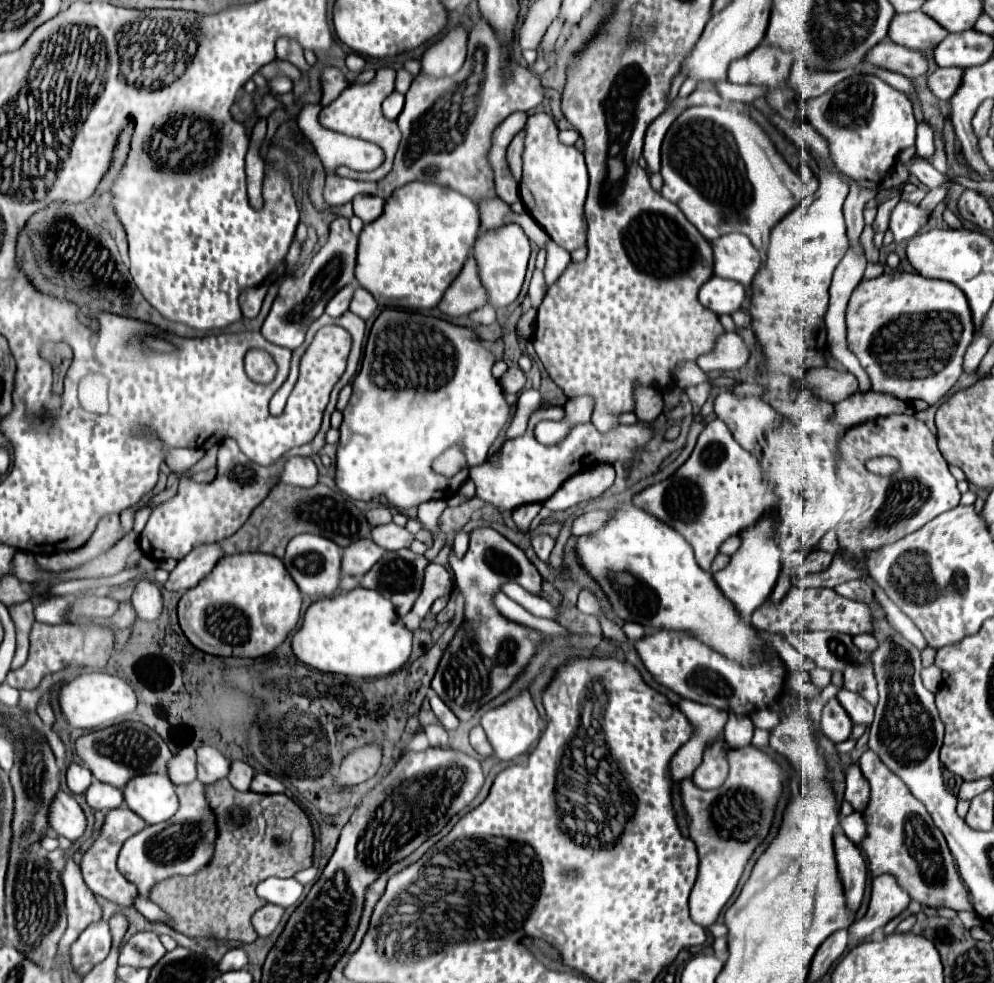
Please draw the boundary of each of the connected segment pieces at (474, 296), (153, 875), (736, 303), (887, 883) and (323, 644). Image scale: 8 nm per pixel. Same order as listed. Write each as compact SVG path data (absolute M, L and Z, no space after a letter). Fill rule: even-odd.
M470 257L464 265L464 273L460 273L460 279L456 279L452 289L448 289L448 293L442 297L438 309L448 317L460 317L482 305L486 305L484 287L478 281L476 261Z
M194 781L192 785L178 785L176 793L180 799L176 815L160 825L148 825L140 833L136 833L136 837L130 837L118 857L120 873L136 885L142 897L150 897L152 887L164 879L198 873L200 869L204 869L204 865L208 865L208 861L212 861L214 855L218 825L216 813L206 799L204 783Z
M714 275L702 285L698 299L704 307L712 309L716 315L724 313L732 315L746 303L746 287L732 279L722 279Z
M880 875L872 881L872 891L870 891L870 905L868 911L862 919L856 919L850 927L848 933L850 937L860 943L868 939L876 929L882 929L890 919L900 915L910 903L908 893L896 885L896 879L892 875Z
M356 587L348 593L338 593L330 599L326 597L326 599L312 603L304 615L302 629L292 639L292 651L302 663L306 663L318 671L340 673L340 675L348 675L348 677L376 679L376 677L390 675L404 667L404 663L408 661L408 657L412 653L412 639L414 639L412 631L402 623L394 605L388 599L384 599L378 591Z

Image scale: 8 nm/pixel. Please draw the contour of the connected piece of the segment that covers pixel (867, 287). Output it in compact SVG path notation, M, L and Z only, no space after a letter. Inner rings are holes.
M888 271L876 279L862 281L850 297L846 327L848 349L868 373L872 391L892 393L904 401L924 399L928 405L938 403L962 375L966 347L974 341L974 319L964 293L948 281L924 279L918 273L906 271Z

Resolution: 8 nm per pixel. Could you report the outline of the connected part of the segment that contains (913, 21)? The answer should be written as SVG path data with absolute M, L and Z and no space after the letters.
M922 11L894 15L888 37L908 49L934 49L948 37L948 31Z

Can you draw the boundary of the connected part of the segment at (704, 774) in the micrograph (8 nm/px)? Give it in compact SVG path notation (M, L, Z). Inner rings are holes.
M714 743L704 751L702 765L694 771L694 783L702 789L714 789L720 787L728 775L728 765L724 759L728 745L726 743Z

